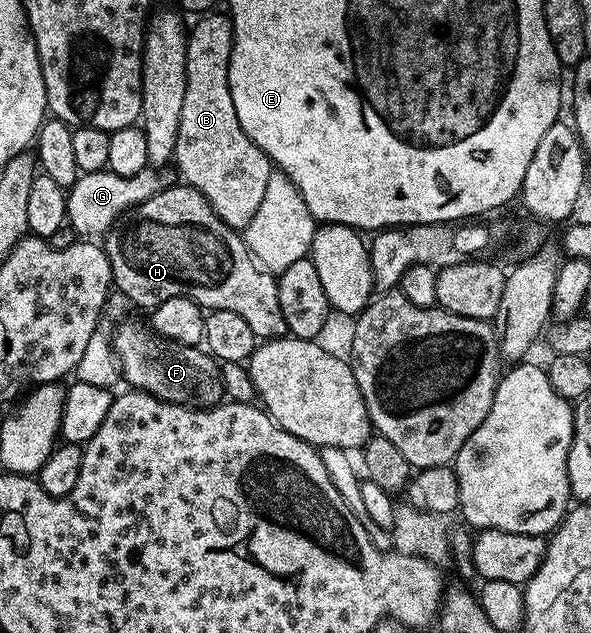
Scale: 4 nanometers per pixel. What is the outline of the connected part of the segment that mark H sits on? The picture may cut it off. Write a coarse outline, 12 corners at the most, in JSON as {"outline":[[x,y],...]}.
{"outline":[[184,182],[104,237],[116,291],[289,335],[277,276]]}

